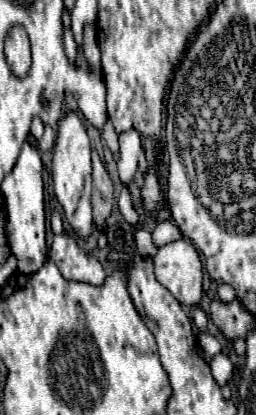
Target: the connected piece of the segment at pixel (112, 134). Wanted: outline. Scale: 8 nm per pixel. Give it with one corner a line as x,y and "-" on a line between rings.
108,121
106,125
104,125
104,131
102,131
102,139
108,143
108,147
110,147
110,151
112,151
112,155
114,155
114,159
118,161
118,133
114,131
114,127
112,127
112,123

